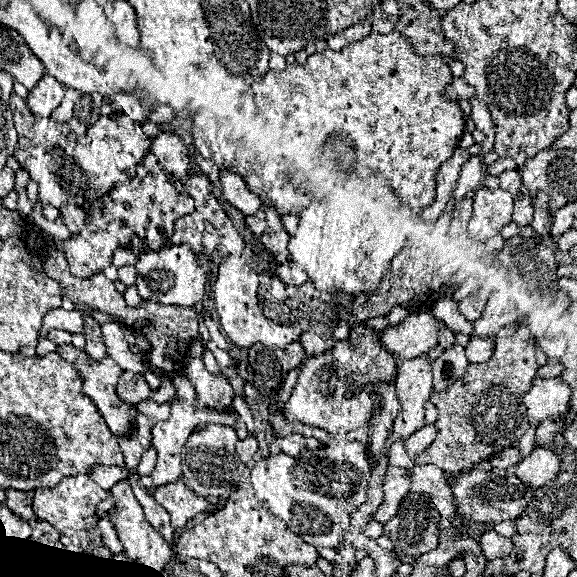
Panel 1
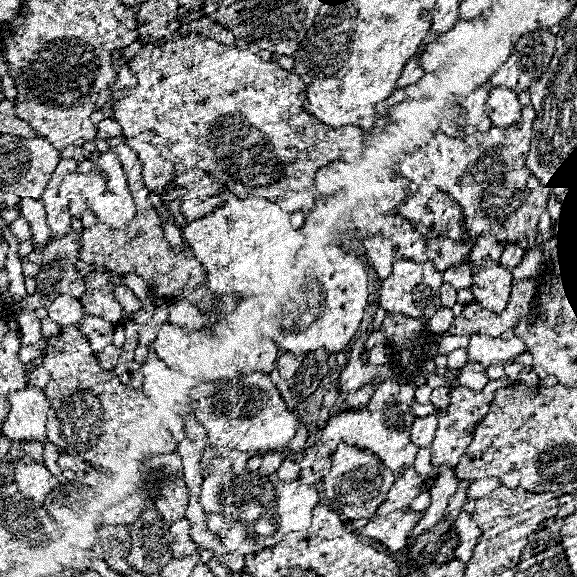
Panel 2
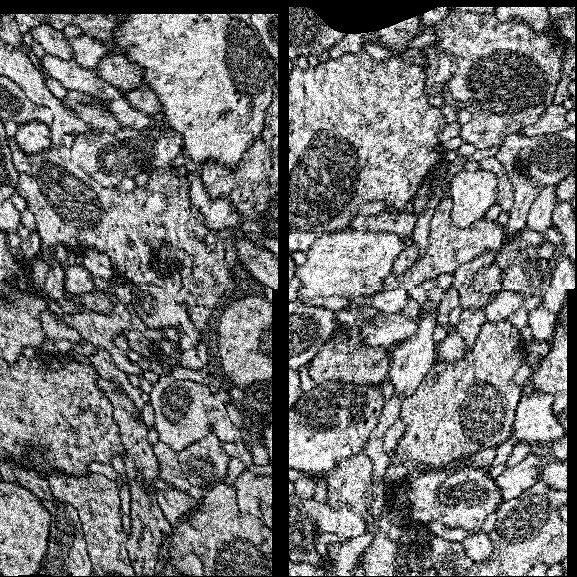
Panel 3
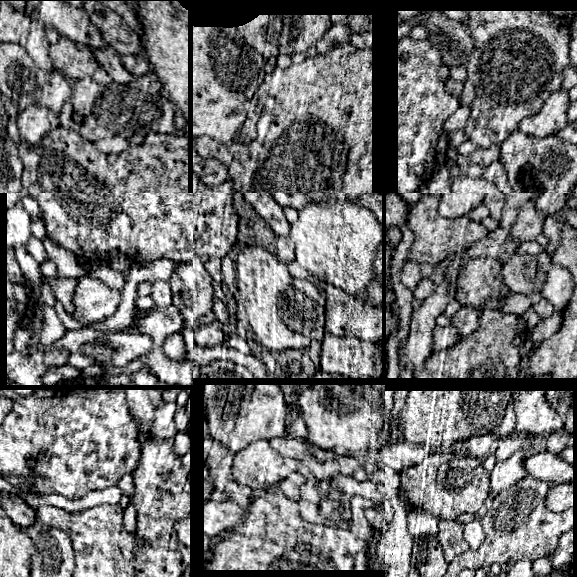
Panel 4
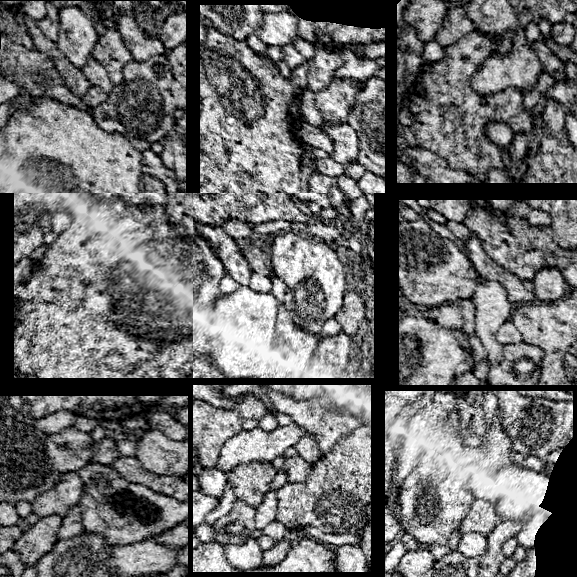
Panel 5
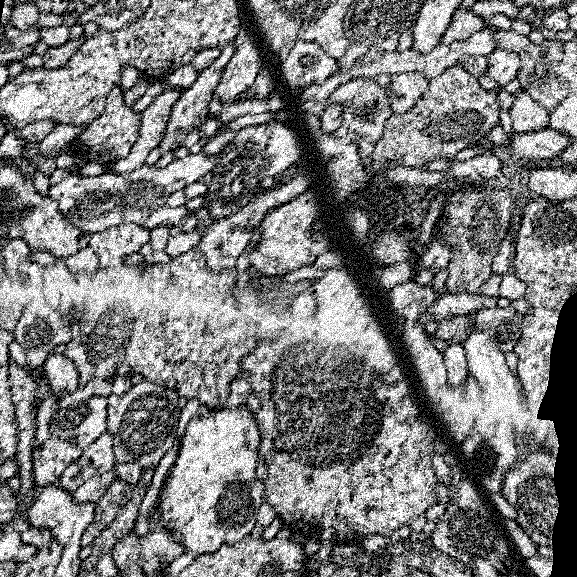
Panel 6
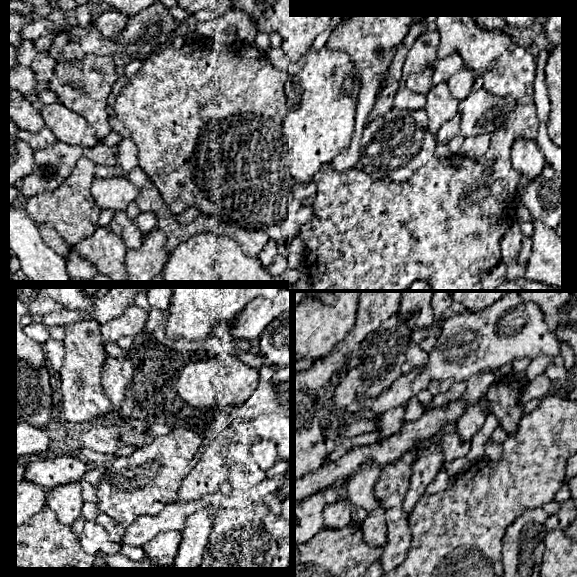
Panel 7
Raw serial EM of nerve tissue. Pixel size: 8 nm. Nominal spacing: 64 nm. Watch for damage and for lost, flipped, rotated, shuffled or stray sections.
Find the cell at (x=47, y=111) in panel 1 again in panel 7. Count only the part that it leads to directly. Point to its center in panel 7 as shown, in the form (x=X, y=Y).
(x=526, y=157)

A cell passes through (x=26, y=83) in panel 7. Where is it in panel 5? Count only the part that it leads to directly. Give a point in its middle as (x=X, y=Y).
(x=7, y=535)

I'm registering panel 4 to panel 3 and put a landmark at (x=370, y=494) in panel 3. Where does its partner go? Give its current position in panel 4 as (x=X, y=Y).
(x=387, y=478)

